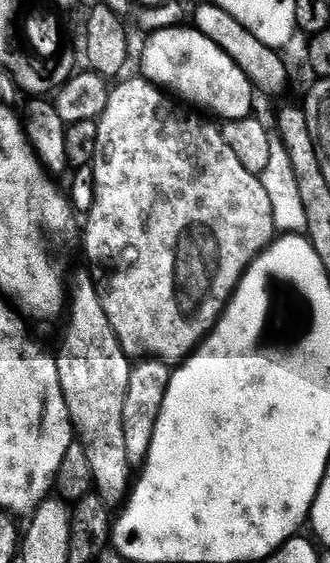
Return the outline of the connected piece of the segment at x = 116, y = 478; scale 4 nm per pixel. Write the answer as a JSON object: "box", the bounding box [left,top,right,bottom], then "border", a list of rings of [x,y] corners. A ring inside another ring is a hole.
{"box":[56,306,132,508],"border":[[[71,306],[69,315],[64,337],[74,339],[74,335],[90,335],[90,343],[94,343],[94,347],[59,346],[56,361],[61,393],[65,397],[67,411],[71,412],[71,422],[84,449],[86,467],[94,479],[97,494],[107,508],[121,506],[132,485],[132,469],[124,453],[121,436],[122,405],[132,367],[99,306]]]}

